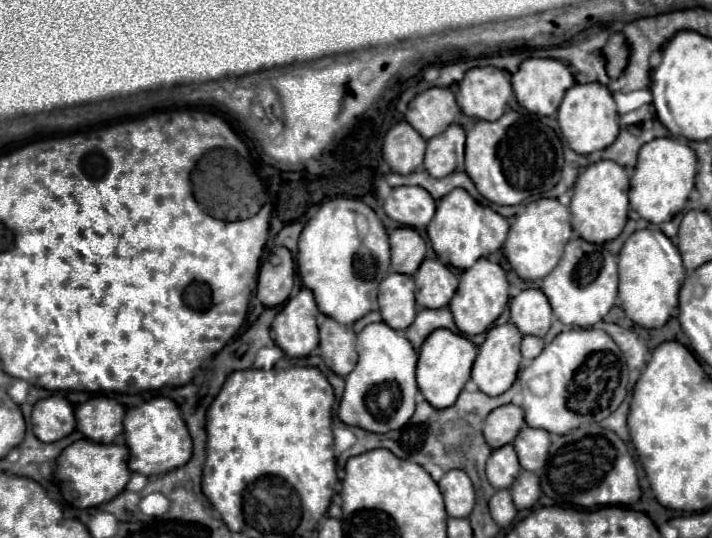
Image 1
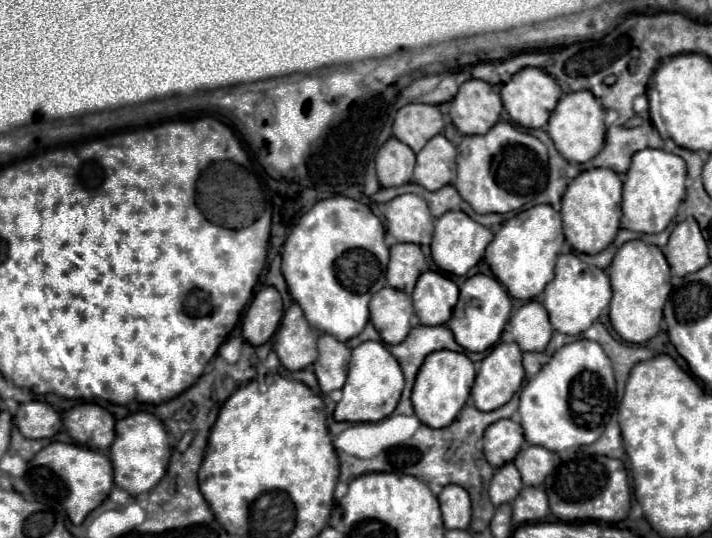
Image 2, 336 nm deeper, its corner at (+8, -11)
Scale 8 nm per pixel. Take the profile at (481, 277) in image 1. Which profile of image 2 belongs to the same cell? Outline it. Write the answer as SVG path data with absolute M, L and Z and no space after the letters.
M475 274L471 278L467 278L465 284L461 286L459 302L453 308L453 314L445 326L451 328L455 342L459 346L463 346L465 350L485 352L499 340L503 326L509 320L509 314L511 314L511 300L509 300L509 294L505 292L505 288L491 276Z

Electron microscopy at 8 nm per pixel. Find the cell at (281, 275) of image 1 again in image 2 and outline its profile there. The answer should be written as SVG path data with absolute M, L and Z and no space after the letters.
M273 286L261 288L245 312L243 336L253 346L265 344L277 330L281 316L283 316L283 304L277 288Z

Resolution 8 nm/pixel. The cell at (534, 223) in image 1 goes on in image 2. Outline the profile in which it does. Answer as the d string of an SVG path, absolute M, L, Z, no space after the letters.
M533 206L511 220L507 220L487 246L485 260L491 266L495 278L507 288L509 296L517 300L533 300L543 292L545 284L555 278L555 260L565 244L561 214L551 206Z

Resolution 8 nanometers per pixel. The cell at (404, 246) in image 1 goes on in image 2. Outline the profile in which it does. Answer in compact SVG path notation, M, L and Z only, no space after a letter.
M393 244L391 246L391 260L387 266L389 286L411 294L423 270L425 270L425 256L417 244Z

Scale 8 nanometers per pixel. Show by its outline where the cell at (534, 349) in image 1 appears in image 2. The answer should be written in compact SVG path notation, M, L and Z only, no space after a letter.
M525 352L523 354L523 368L529 376L533 376L547 364L547 360L549 360L549 354L545 354L545 352Z

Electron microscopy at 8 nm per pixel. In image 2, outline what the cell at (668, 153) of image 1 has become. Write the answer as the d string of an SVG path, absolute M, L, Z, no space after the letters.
M655 148L635 152L631 166L627 170L627 180L623 182L621 228L643 234L663 232L675 218L679 204L685 198L685 178L687 178L687 164L681 156Z

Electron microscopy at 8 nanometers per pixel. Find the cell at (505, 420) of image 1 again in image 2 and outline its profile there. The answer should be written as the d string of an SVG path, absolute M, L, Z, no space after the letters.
M497 420L485 430L483 454L493 468L513 462L523 444L523 428L513 420Z

